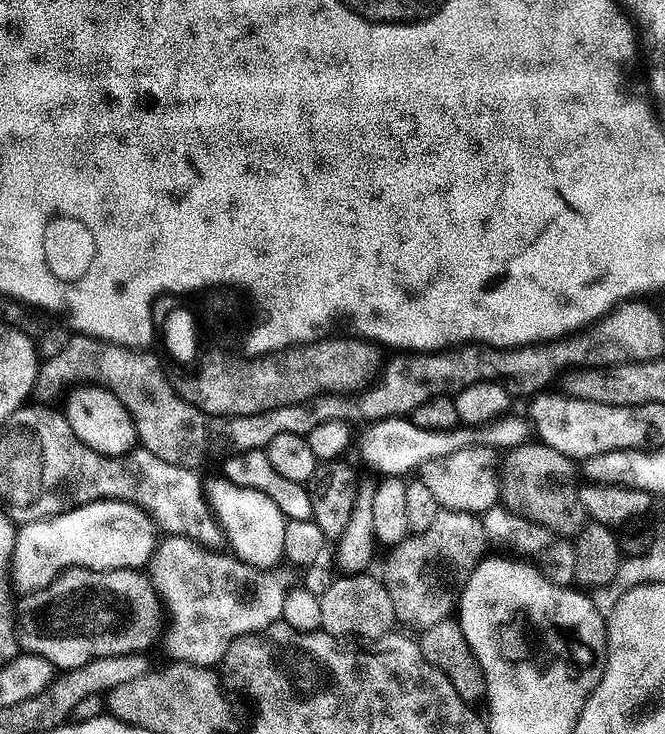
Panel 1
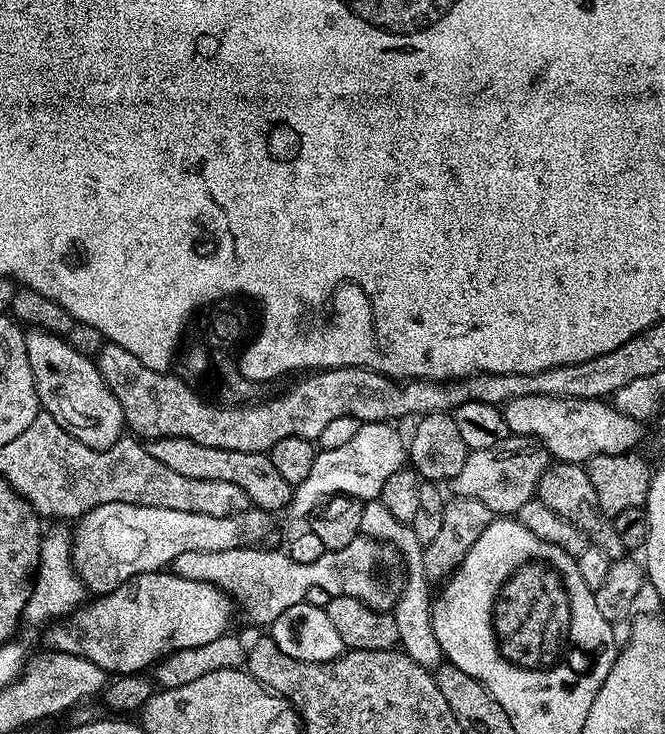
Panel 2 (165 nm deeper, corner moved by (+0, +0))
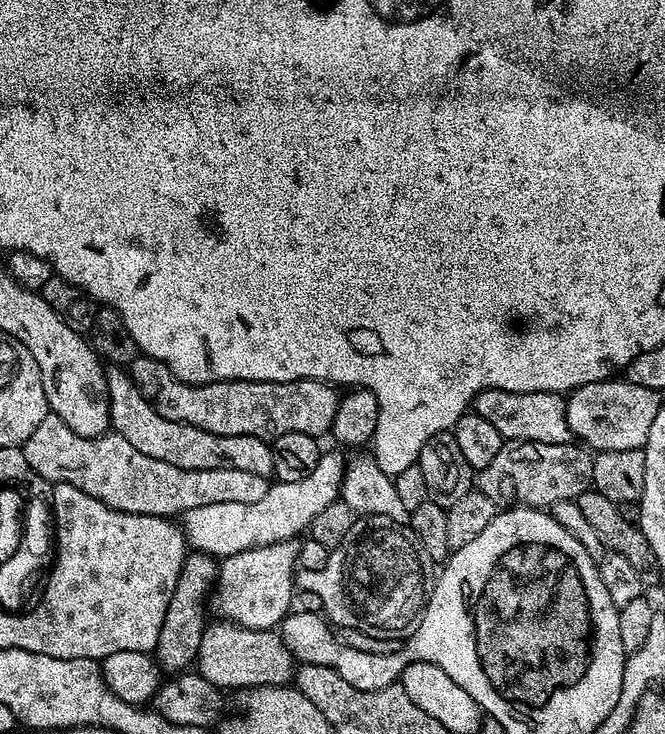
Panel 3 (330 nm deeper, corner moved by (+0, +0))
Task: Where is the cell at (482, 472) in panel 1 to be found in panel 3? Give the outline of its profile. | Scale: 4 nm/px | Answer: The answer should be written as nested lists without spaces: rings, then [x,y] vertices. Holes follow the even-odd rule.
[[[509,440],[498,450],[490,466],[479,469],[474,484],[486,498],[494,498],[498,506],[513,504],[548,510],[554,502],[575,500],[592,488],[592,457],[587,447],[576,442],[531,444],[525,440]]]

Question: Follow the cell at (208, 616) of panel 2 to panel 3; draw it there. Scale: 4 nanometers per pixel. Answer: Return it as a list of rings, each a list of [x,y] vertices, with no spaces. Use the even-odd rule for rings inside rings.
[[[296,540],[274,542],[270,546],[242,550],[242,554],[225,556],[219,561],[218,575],[214,589],[214,608],[223,619],[231,620],[242,628],[250,630],[272,630],[287,616],[292,608],[292,598],[298,588],[298,561],[300,544]]]

